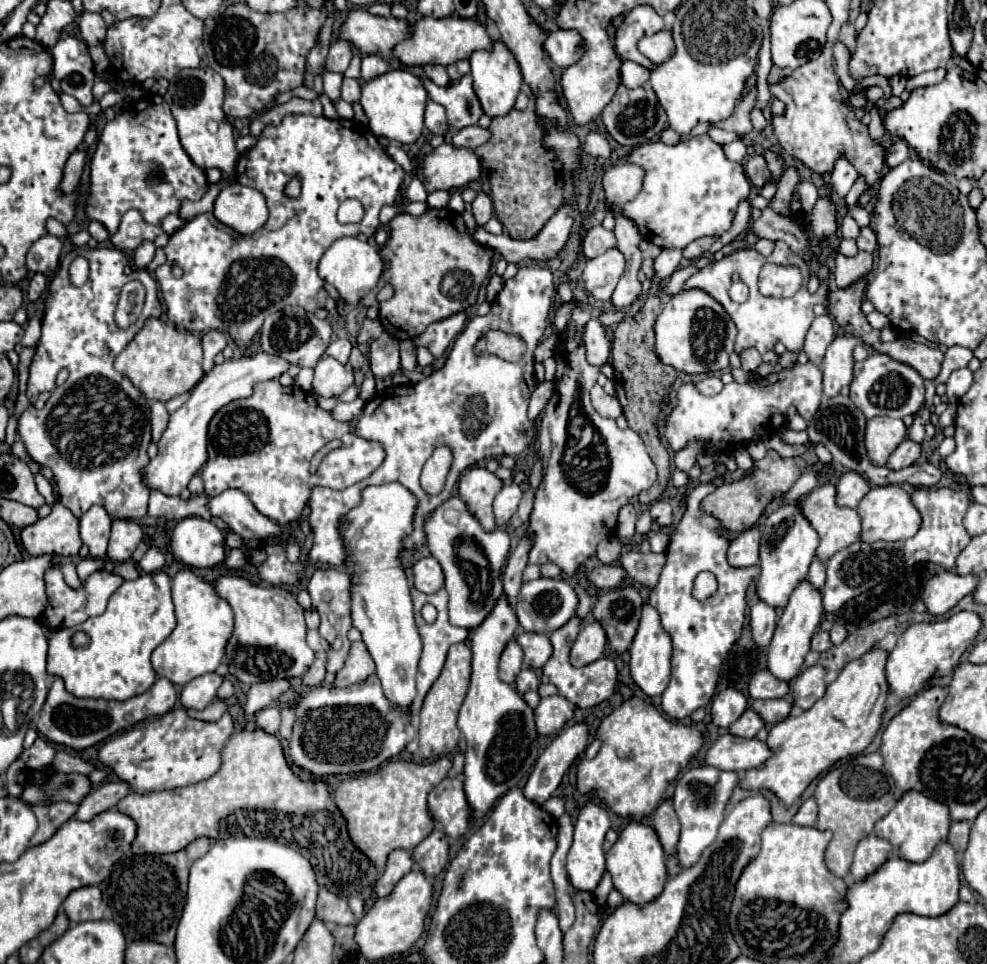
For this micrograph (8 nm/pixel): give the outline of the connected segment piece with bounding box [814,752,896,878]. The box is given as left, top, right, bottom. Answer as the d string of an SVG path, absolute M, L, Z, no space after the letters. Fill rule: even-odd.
M878 752L854 756L826 772L826 776L816 786L814 798L818 804L816 828L826 828L834 834L826 848L826 866L834 876L848 878L856 844L868 836L876 820L886 816L896 804L894 780L884 772L882 756Z

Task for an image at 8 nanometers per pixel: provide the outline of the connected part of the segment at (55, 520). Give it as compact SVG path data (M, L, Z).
M58 502L46 518L26 526L20 538L30 556L74 556L82 546L78 530L80 520Z

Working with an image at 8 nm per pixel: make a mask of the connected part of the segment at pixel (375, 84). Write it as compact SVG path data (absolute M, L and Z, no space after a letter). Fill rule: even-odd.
M388 70L386 74L362 84L360 104L370 120L370 130L376 136L384 136L400 144L412 144L422 136L422 130L424 130L426 100L428 100L428 94L420 78L416 78L408 70Z

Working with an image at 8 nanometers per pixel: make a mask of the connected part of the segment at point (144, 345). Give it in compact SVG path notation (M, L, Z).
M148 318L132 342L116 356L114 368L128 376L148 400L168 402L178 394L190 392L204 376L200 336L188 330L178 330L174 324L162 322L160 318Z

